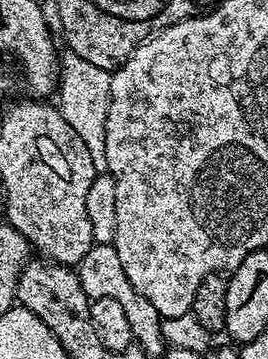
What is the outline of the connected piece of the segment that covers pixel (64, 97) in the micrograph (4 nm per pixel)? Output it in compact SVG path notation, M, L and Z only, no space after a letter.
M67 49L61 51L58 60L56 105L64 120L68 120L69 126L76 131L76 136L80 136L80 140L84 140L84 145L88 147L88 156L92 156L92 168L95 174L105 174L108 171L104 136L110 103L110 75L111 71L96 68L96 64L76 56L76 52Z

